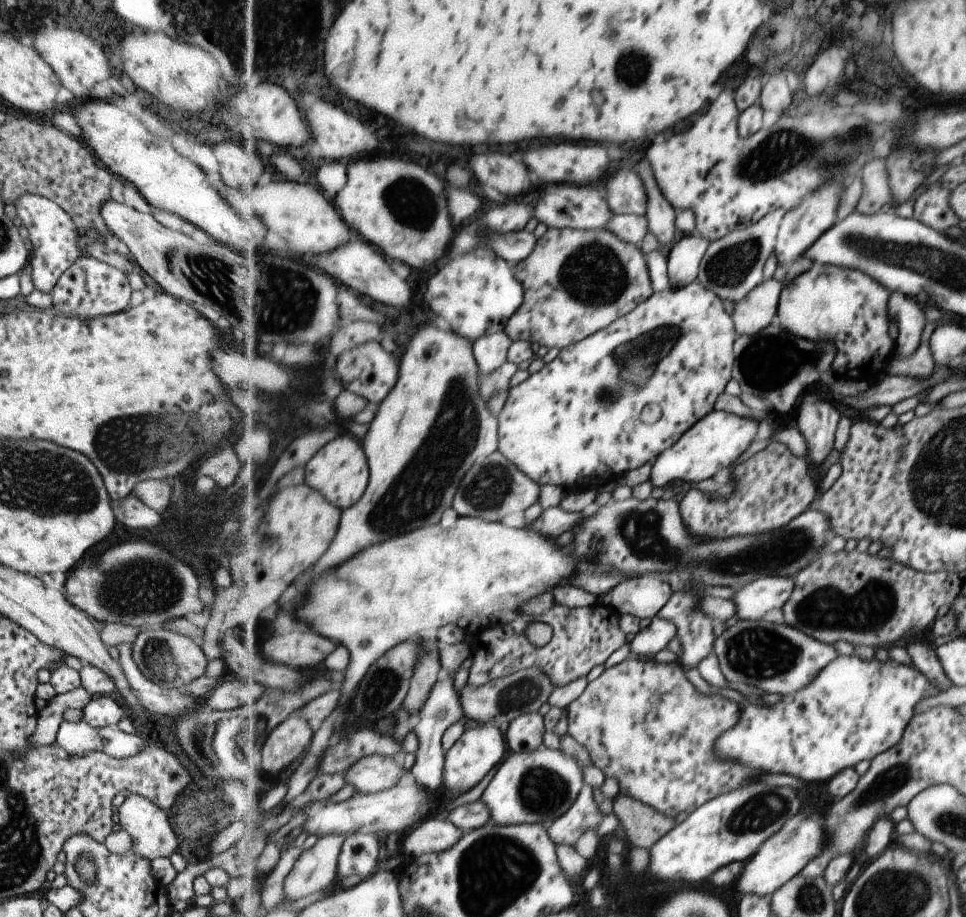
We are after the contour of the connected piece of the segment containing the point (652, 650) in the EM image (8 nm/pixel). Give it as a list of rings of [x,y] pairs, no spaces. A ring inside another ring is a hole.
[[[655,617],[650,625],[641,629],[630,642],[630,649],[637,656],[657,656],[663,648],[669,646],[669,642],[678,636],[679,629],[673,621],[663,617]]]

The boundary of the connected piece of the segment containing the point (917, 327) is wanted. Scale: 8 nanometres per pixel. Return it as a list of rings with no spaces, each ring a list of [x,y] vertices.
[[[895,292],[889,300],[889,316],[899,326],[899,344],[897,344],[897,356],[908,357],[911,350],[917,348],[919,336],[925,326],[925,318],[921,308],[915,300],[907,298],[905,294]]]

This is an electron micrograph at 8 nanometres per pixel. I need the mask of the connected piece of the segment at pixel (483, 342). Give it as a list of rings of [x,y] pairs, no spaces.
[[[505,330],[476,340],[474,355],[483,377],[493,374],[493,371],[508,361],[508,352],[512,342],[512,338]]]

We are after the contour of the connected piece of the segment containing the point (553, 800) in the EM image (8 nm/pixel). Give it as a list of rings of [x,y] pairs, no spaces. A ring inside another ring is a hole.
[[[543,746],[533,752],[511,753],[505,758],[488,782],[481,800],[489,805],[491,821],[501,826],[555,822],[573,806],[584,782],[583,768],[573,754]]]

